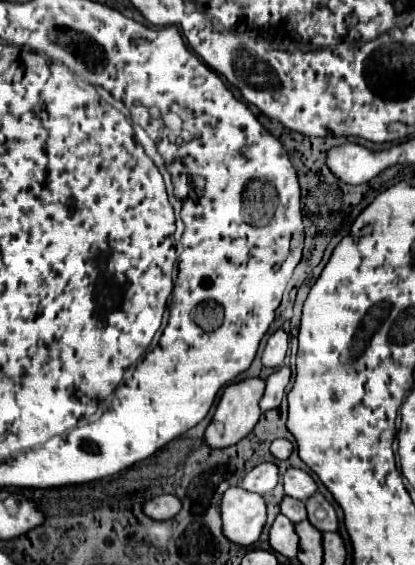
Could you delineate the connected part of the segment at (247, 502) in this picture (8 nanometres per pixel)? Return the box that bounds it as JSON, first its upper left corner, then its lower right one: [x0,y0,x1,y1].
[221,487,267,547]

